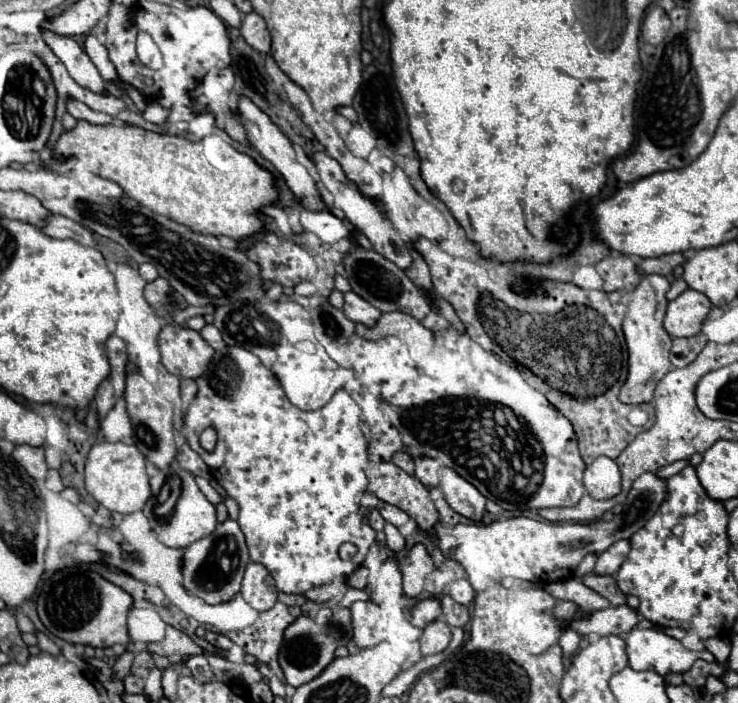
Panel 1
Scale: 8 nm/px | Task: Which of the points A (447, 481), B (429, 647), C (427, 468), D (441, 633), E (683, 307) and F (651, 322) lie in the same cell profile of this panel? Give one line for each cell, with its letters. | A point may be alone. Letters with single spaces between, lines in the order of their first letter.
A
B D
C
E
F

